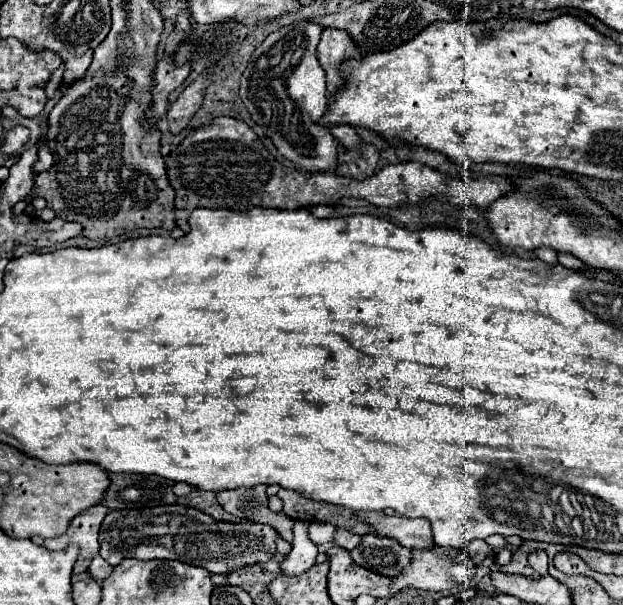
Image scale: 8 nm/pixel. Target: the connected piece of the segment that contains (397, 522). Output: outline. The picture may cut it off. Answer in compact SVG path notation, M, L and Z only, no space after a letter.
M356 511L356 515L360 521L374 525L378 535L392 537L400 541L404 547L434 549L432 527L428 519L408 519L400 515L388 517L384 513L366 513L366 511Z

